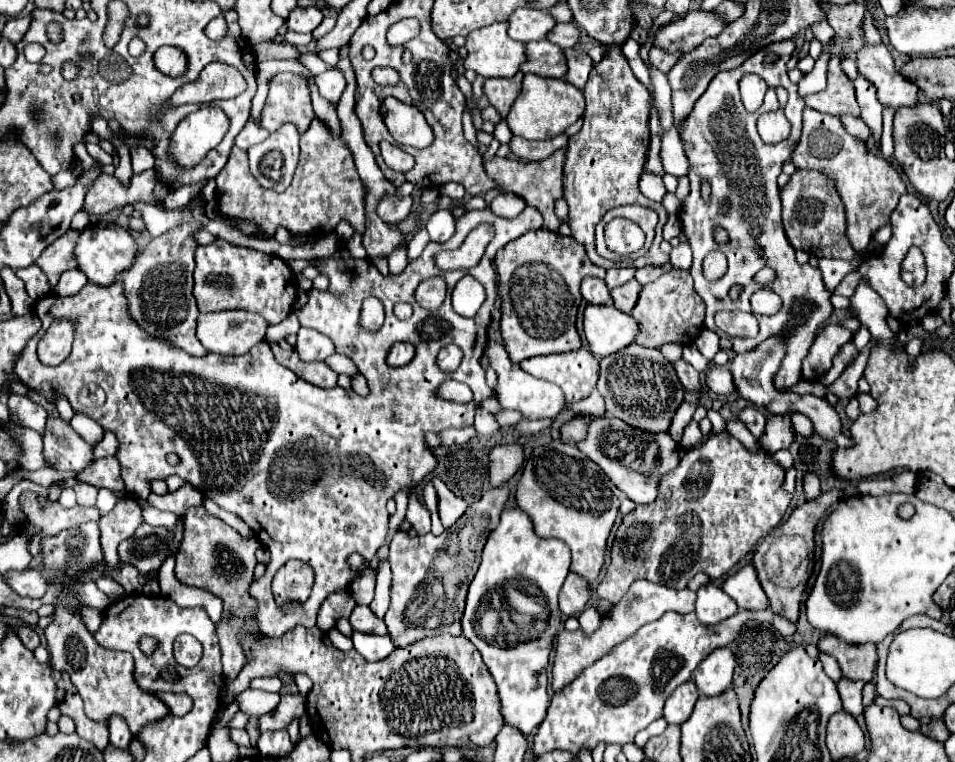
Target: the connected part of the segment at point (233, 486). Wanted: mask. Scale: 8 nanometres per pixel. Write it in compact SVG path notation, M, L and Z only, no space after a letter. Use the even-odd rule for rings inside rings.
M525 207L517 217L505 219L493 215L493 211L481 209L471 211L465 217L457 221L457 231L447 243L429 243L419 259L407 265L407 269L401 275L389 275L383 277L377 269L367 265L365 259L353 259L345 247L337 249L331 257L321 259L315 257L313 265L319 269L321 275L329 279L327 291L309 291L309 303L305 309L294 311L299 317L302 327L312 328L327 335L333 343L337 353L343 353L356 364L358 371L367 379L369 395L359 397L357 393L349 393L345 389L315 389L307 387L307 381L301 381L291 373L289 369L281 367L269 345L255 345L245 355L215 355L209 353L205 357L193 357L185 353L183 349L157 339L149 333L145 333L137 323L133 323L131 313L127 309L127 297L123 295L123 283L115 281L111 287L101 287L87 283L77 295L73 297L53 297L47 295L41 301L37 301L37 317L41 319L43 327L37 335L31 337L27 347L23 349L21 357L15 361L15 373L21 381L25 381L29 387L43 393L49 401L55 399L53 389L57 393L67 395L71 407L75 411L83 411L91 419L95 419L101 427L113 431L119 439L119 451L117 459L121 463L123 481L125 487L136 499L146 500L151 494L151 479L167 479L167 475L175 473L183 481L197 487L205 497L213 499L219 507L237 513L255 533L255 537L269 549L271 561L267 565L267 573L251 583L249 593L257 599L259 611L257 621L261 633L269 637L281 637L285 631L293 629L295 625L313 627L317 621L317 609L321 607L321 601L329 597L329 593L337 593L337 589L349 591L351 581L357 579L357 573L363 573L363 569L351 569L347 563L347 557L351 553L359 553L365 559L365 565L373 559L377 549L383 545L383 539L387 535L389 527L389 515L387 515L387 501L393 499L399 491L405 491L409 495L407 505L407 521L417 529L419 535L425 535L431 531L431 515L425 509L425 505L417 497L417 487L423 483L423 479L433 473L437 459L429 451L425 443L425 433L441 433L443 429L465 429L473 425L475 409L483 399L491 395L491 389L485 383L485 371L479 363L479 359L485 353L487 347L487 327L491 321L491 309L495 303L495 291L497 291L497 273L493 265L495 253L509 243L511 239L517 239L525 235L527 231L539 229L543 225L543 217L537 209ZM481 223L491 223L495 227L495 237L487 245L485 255L481 261L469 269L469 275L475 277L487 291L487 301L477 311L475 317L465 319L457 315L451 307L451 291L457 285L457 281L467 273L465 269L459 271L441 271L435 265L435 255L441 251L457 249L459 243L465 241L471 229L475 229ZM425 277L443 277L447 281L449 297L445 299L445 305L435 311L421 309L417 301L413 301L413 289L425 279ZM365 297L377 297L385 305L385 325L381 331L369 333L359 327L359 311ZM397 301L409 301L413 305L413 315L407 321L399 321L393 313L393 307ZM53 319L67 319L75 325L75 341L71 347L69 357L57 365L49 367L43 365L37 357L37 343L41 335L49 329ZM395 341L407 341L415 347L415 357L405 367L389 367L385 363L387 351ZM455 343L463 349L463 361L457 371L445 373L437 367L437 353L443 345ZM445 379L457 379L471 387L473 401L471 403L445 403L433 395L433 391L439 387ZM177 453L179 465L169 465L167 455ZM289 559L301 559L311 565L315 573L315 585L311 589L311 595L307 603L291 607L287 613L279 611L273 599L271 581L279 567L283 567Z

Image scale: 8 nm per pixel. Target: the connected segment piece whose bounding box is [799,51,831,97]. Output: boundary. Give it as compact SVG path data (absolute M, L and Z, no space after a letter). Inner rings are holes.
M823 53L817 61L815 61L815 67L813 71L805 74L803 79L799 81L799 95L801 97L807 97L811 93L817 93L822 91L826 87L827 82L827 63L831 59L831 53Z

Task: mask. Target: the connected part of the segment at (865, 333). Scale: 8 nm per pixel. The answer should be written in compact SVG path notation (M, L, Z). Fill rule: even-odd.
M861 325L861 329L853 335L853 343L857 345L857 349L859 351L863 351L865 349L865 345L871 341L871 333L869 333L869 329L865 327L865 325Z

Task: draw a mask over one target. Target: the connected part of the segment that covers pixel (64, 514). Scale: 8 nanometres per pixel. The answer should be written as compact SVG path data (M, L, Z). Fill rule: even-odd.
M25 493L21 495L21 507L23 511L27 513L29 517L29 523L35 523L43 529L41 535L33 537L31 539L31 553L33 555L41 555L41 545L39 541L45 537L45 535L55 535L63 529L69 529L69 527L77 527L85 521L97 521L101 517L101 511L97 507L71 507L71 509L63 509L59 503L51 503L47 501L45 509L39 507L37 503L37 497L33 493Z

